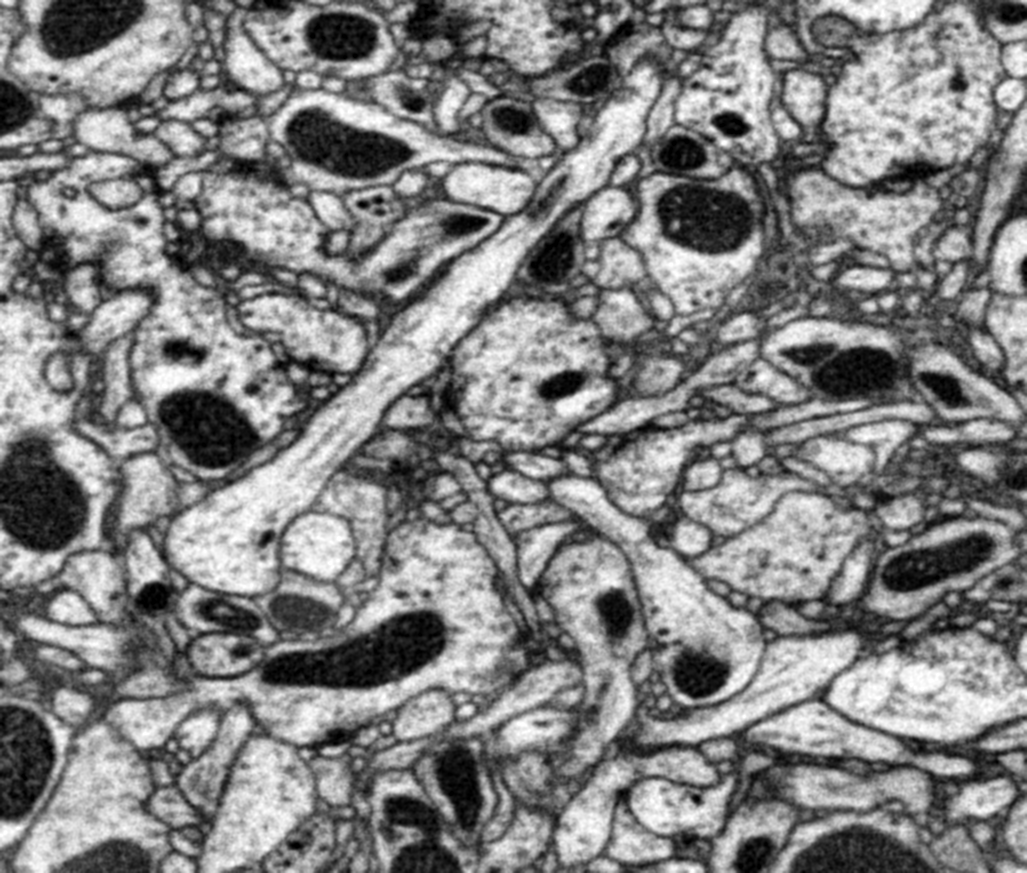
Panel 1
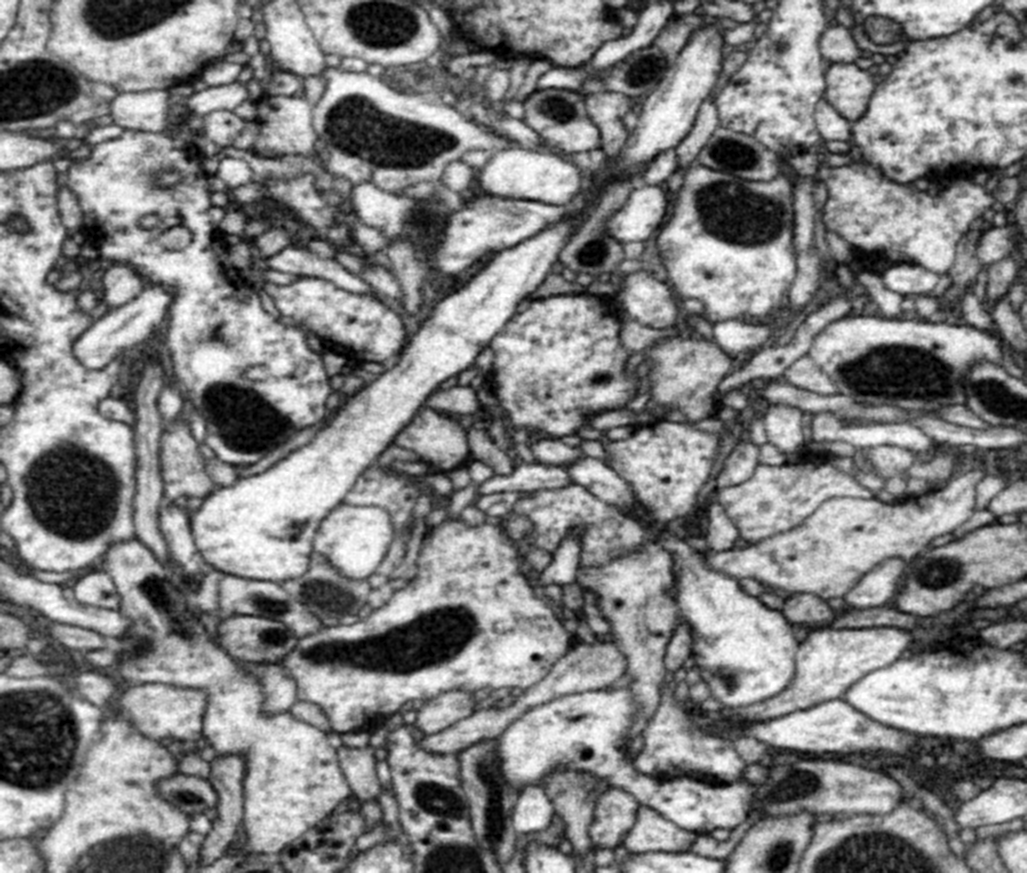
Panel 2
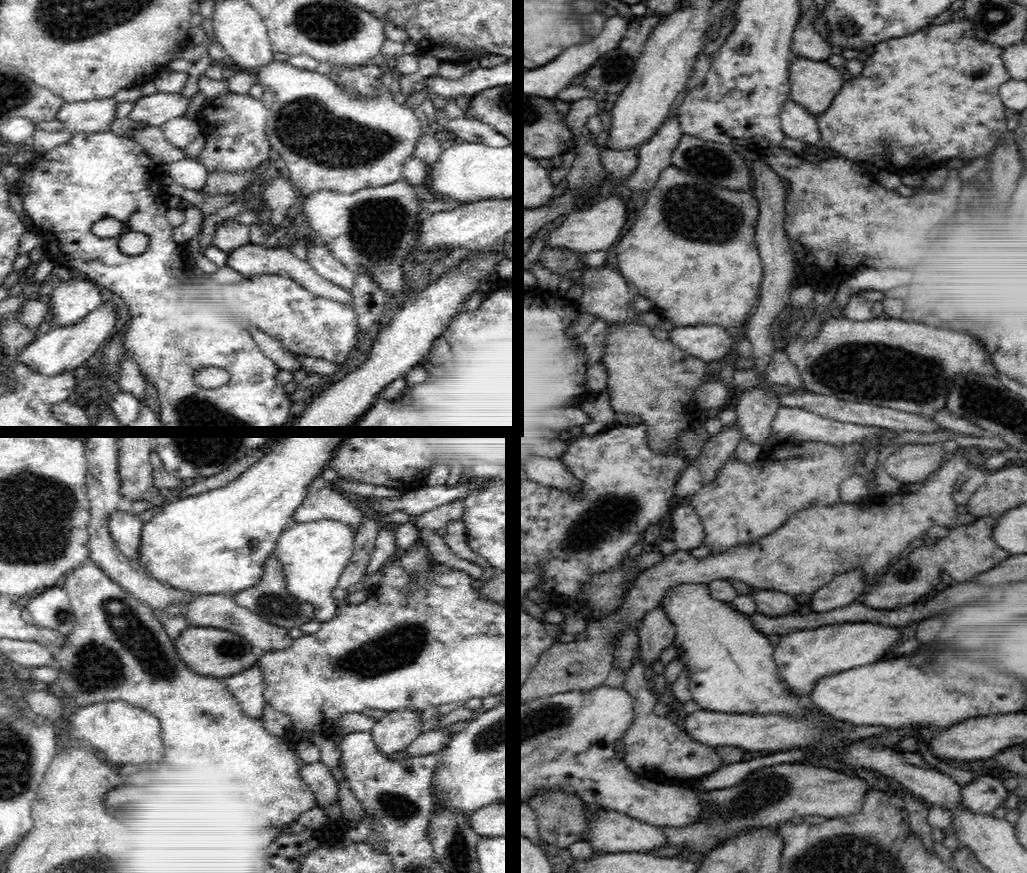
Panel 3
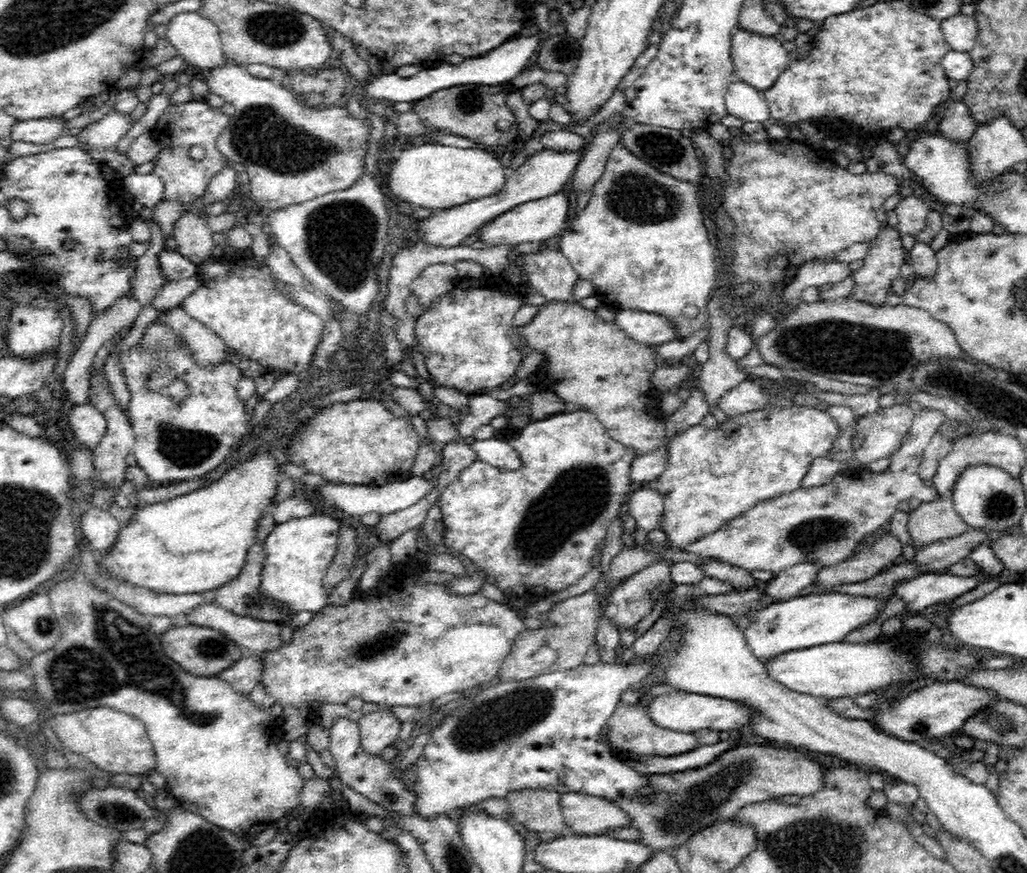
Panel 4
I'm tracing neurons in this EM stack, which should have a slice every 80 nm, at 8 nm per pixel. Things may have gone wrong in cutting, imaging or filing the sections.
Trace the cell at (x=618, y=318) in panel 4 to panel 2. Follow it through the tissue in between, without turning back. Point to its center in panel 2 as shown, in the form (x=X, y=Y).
(x=732, y=336)

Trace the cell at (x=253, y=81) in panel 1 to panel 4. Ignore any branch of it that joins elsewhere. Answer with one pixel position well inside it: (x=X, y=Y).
(x=196, y=38)

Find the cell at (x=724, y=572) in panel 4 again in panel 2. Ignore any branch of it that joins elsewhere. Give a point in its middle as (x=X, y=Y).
(x=805, y=610)

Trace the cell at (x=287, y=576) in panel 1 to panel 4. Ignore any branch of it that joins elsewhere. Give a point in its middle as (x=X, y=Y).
(x=242, y=595)

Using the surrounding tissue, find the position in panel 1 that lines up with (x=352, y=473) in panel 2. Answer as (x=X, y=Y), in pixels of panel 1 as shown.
(x=316, y=485)

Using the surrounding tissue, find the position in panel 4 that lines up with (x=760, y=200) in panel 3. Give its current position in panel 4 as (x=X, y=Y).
(x=708, y=181)

